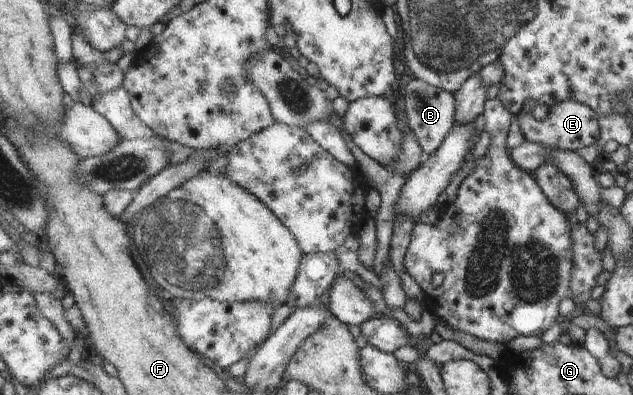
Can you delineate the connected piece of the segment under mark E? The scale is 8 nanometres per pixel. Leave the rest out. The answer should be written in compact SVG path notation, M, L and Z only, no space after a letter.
M567 99L547 107L547 113L542 120L536 120L531 113L516 114L518 126L524 140L532 143L542 144L545 148L563 149L576 151L582 146L594 144L599 136L598 116L584 104Z

